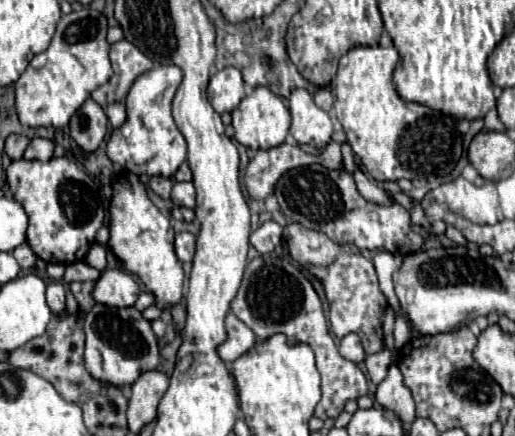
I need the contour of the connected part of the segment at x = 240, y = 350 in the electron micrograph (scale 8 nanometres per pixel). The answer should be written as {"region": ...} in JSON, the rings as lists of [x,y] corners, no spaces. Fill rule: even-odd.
{"region":[[[229,314],[227,316],[227,328],[229,328],[229,336],[225,340],[225,344],[221,344],[219,348],[219,356],[231,364],[235,362],[241,354],[247,354],[249,350],[253,350],[259,340],[255,338],[253,330],[247,328],[235,314]]]}

